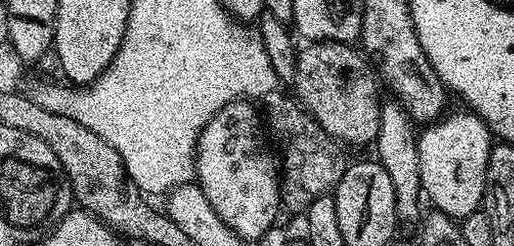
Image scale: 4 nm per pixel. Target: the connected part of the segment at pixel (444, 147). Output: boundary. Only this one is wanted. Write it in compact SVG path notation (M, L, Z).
M461 111L443 115L442 119L423 127L418 136L420 182L425 199L430 199L437 211L458 222L482 207L492 147L490 127L475 112Z

